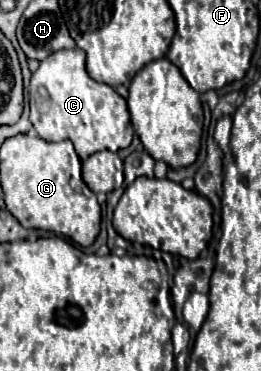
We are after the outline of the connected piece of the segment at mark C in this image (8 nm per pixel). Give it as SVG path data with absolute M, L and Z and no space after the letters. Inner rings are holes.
M56 51L40 61L40 67L30 79L30 121L44 141L70 139L80 159L92 153L110 149L126 149L134 137L126 99L120 97L110 85L94 81L84 67L84 51Z

